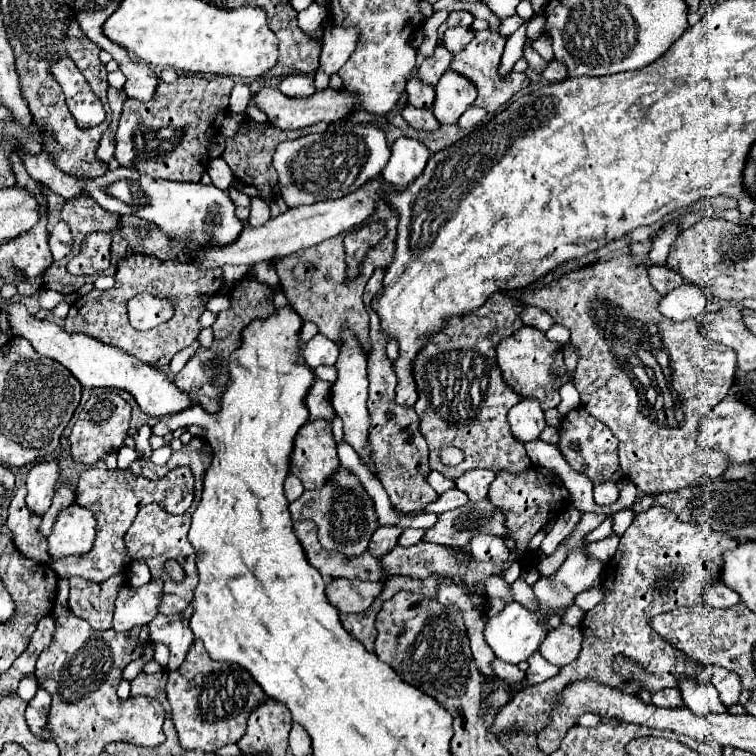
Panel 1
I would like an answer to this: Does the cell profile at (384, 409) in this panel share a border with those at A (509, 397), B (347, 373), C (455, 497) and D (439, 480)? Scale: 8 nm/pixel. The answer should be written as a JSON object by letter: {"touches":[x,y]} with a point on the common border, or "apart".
{"A":{"touches":[423,436]},"B":{"touches":[367,409]},"C":{"touches":[419,509]},"D":{"touches":[430,484]}}

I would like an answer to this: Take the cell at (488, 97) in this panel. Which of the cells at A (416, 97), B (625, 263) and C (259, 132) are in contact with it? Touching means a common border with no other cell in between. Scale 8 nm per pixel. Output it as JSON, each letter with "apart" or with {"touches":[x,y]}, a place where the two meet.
{"A":"apart","B":"apart","C":"apart"}

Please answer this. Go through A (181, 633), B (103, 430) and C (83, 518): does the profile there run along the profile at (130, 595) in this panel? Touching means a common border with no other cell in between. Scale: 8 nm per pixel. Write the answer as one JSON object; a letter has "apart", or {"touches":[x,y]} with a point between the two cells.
{"A":{"touches":[152,618]},"B":"apart","C":"apart"}

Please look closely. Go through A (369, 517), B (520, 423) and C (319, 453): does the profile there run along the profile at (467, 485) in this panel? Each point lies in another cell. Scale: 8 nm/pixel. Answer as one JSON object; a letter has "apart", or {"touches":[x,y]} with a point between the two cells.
{"A":"apart","B":"apart","C":"apart"}

